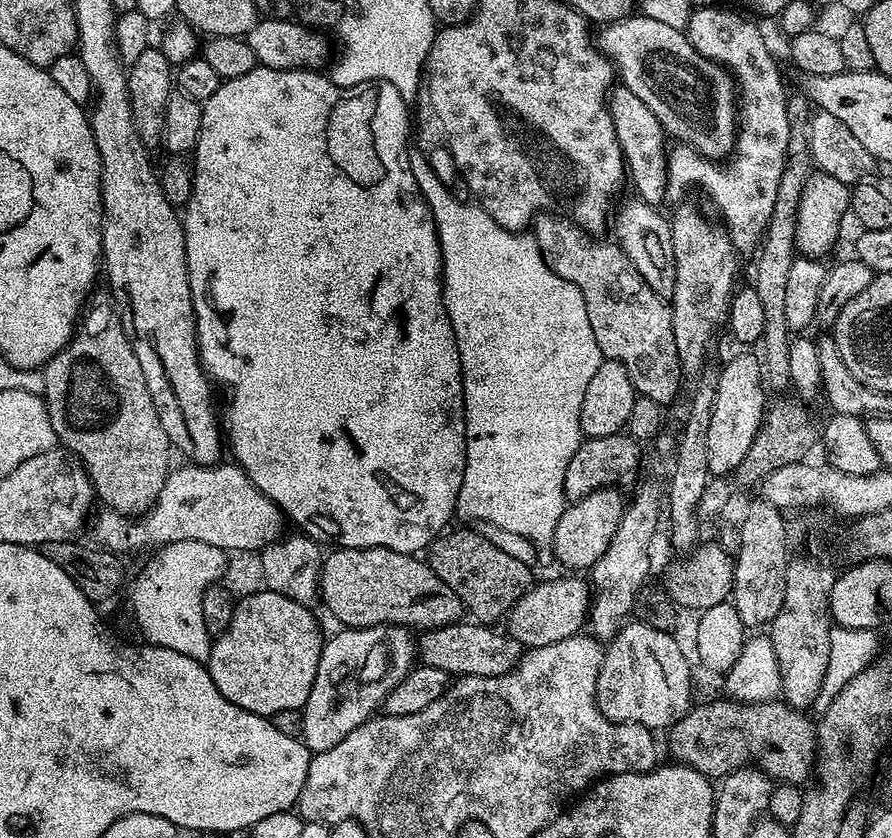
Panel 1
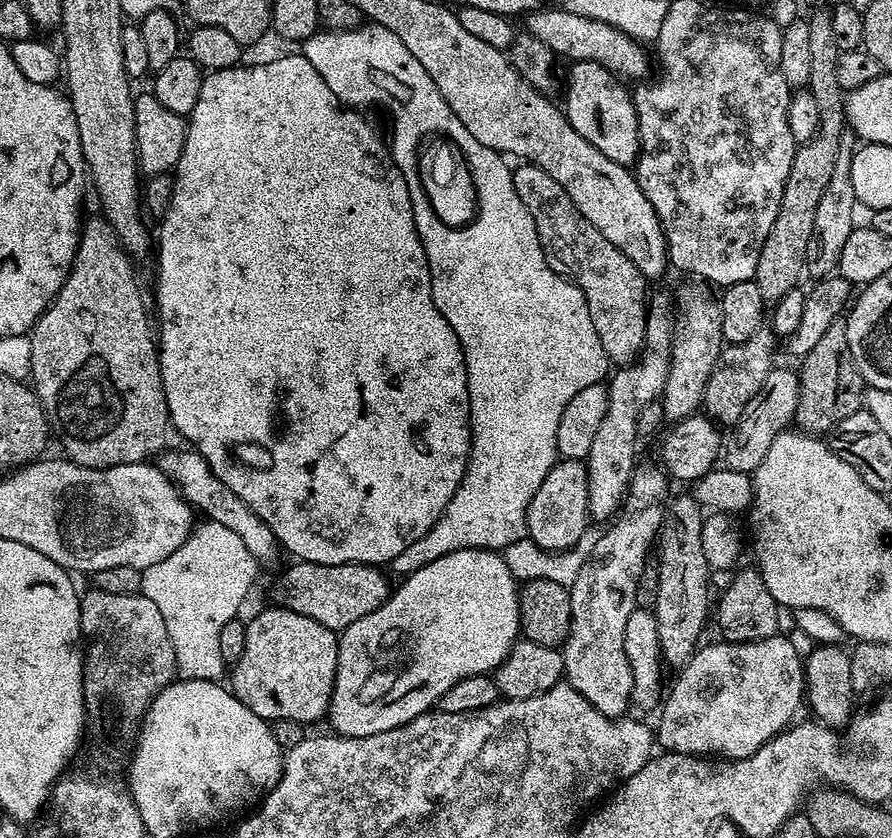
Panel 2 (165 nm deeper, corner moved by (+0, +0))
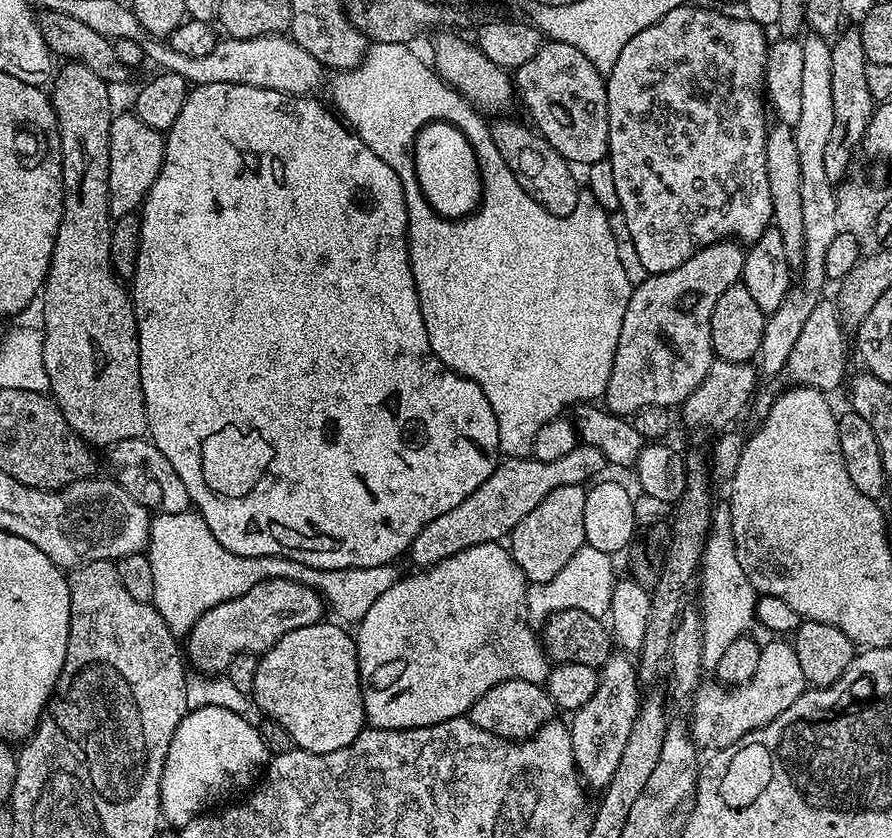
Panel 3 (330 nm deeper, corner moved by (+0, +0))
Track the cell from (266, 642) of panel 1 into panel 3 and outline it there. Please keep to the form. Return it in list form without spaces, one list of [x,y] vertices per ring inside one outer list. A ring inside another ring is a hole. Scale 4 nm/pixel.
[[[331,623],[302,626],[278,638],[278,642],[259,657],[258,674],[254,674],[250,693],[261,713],[286,729],[295,747],[314,754],[330,754],[334,750],[342,750],[342,746],[350,746],[350,742],[354,742],[366,727],[353,633],[339,623]]]

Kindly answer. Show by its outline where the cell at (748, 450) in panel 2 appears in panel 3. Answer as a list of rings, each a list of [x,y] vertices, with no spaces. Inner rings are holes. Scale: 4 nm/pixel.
[[[822,298],[814,308],[813,313],[806,318],[806,323],[802,326],[802,331],[798,334],[798,339],[794,342],[794,347],[790,350],[790,357],[784,366],[782,373],[783,379],[787,379],[791,385],[817,388],[823,392],[831,392],[836,389],[846,374],[846,362],[848,360],[848,348],[850,352],[850,344],[846,342],[846,330],[840,321],[839,312],[835,303],[828,298]]]

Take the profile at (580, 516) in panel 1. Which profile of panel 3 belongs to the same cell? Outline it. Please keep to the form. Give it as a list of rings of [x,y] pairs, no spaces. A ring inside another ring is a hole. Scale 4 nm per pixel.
[[[735,239],[719,240],[717,244],[706,246],[686,258],[682,266],[645,275],[645,280],[633,287],[626,314],[622,318],[622,334],[618,338],[610,382],[602,397],[603,407],[618,417],[628,418],[642,406],[672,406],[675,400],[676,403],[682,402],[690,394],[694,394],[694,390],[698,390],[714,359],[710,338],[710,318],[714,314],[714,302],[718,302],[720,295],[730,290],[730,286],[741,283],[744,253],[745,249]]]

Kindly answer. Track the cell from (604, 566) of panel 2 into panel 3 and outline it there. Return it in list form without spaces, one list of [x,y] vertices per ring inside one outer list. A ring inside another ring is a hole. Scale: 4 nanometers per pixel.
[[[624,654],[609,656],[608,661],[598,669],[596,689],[590,702],[586,702],[570,716],[576,771],[589,789],[603,790],[614,778],[618,762],[622,762],[622,754],[626,751],[626,742],[630,742],[630,730],[634,730],[634,718],[640,710],[642,685],[636,679],[636,664],[627,659],[631,660]]]

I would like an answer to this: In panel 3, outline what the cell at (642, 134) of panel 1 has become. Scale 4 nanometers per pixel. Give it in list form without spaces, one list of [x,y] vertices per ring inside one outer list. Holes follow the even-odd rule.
[[[551,41],[541,43],[538,54],[530,58],[514,72],[514,92],[532,115],[535,125],[544,141],[562,158],[573,166],[596,164],[608,154],[608,85],[605,77],[591,64],[590,59],[566,42]]]

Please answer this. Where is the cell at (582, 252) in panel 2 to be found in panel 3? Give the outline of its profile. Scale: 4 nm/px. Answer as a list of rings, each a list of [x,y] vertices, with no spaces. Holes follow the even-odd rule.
[[[496,118],[491,121],[490,135],[494,146],[498,146],[498,154],[502,154],[502,162],[506,162],[514,178],[518,178],[518,186],[522,186],[522,190],[526,190],[526,194],[530,194],[534,202],[541,204],[550,214],[570,214],[582,191],[581,185],[576,185],[576,176],[572,173],[575,172],[573,165],[564,160],[562,154],[553,150],[535,127],[504,119],[508,118]]]

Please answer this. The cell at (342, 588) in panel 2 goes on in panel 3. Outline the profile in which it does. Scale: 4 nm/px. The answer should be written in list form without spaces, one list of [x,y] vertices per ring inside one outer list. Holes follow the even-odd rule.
[[[267,580],[233,600],[222,602],[202,614],[186,633],[186,656],[197,673],[227,673],[233,656],[240,652],[263,654],[290,630],[321,623],[326,605],[310,586],[289,580]]]

